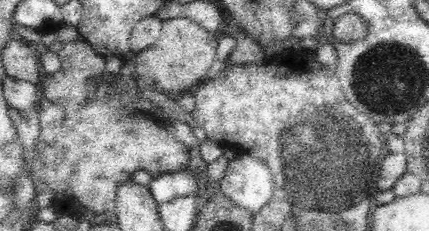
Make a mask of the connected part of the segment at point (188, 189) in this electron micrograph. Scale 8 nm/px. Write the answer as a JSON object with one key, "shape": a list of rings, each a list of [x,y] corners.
{"shape":[[[184,169],[175,173],[166,173],[156,177],[150,183],[149,189],[158,204],[166,203],[174,198],[188,195],[196,196],[198,193],[199,173]]]}

